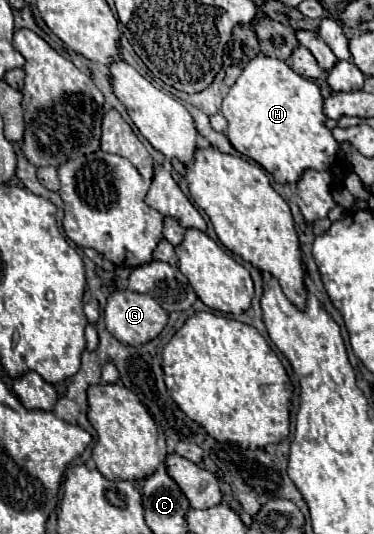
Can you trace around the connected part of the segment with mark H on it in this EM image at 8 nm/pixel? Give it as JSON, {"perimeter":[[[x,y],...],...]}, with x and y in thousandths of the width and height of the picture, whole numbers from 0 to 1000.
{"perimeter":[[[684,103],[652,125],[647,140],[631,148],[631,155],[615,163],[610,178],[594,189],[594,212],[610,227],[604,253],[631,283],[695,305],[733,331],[738,343],[797,343],[797,335],[818,316],[845,316],[845,320],[882,316],[909,287],[909,272],[872,238],[872,215],[861,208],[861,193],[866,189],[856,167],[840,152],[786,137],[781,125],[754,110]]]}

